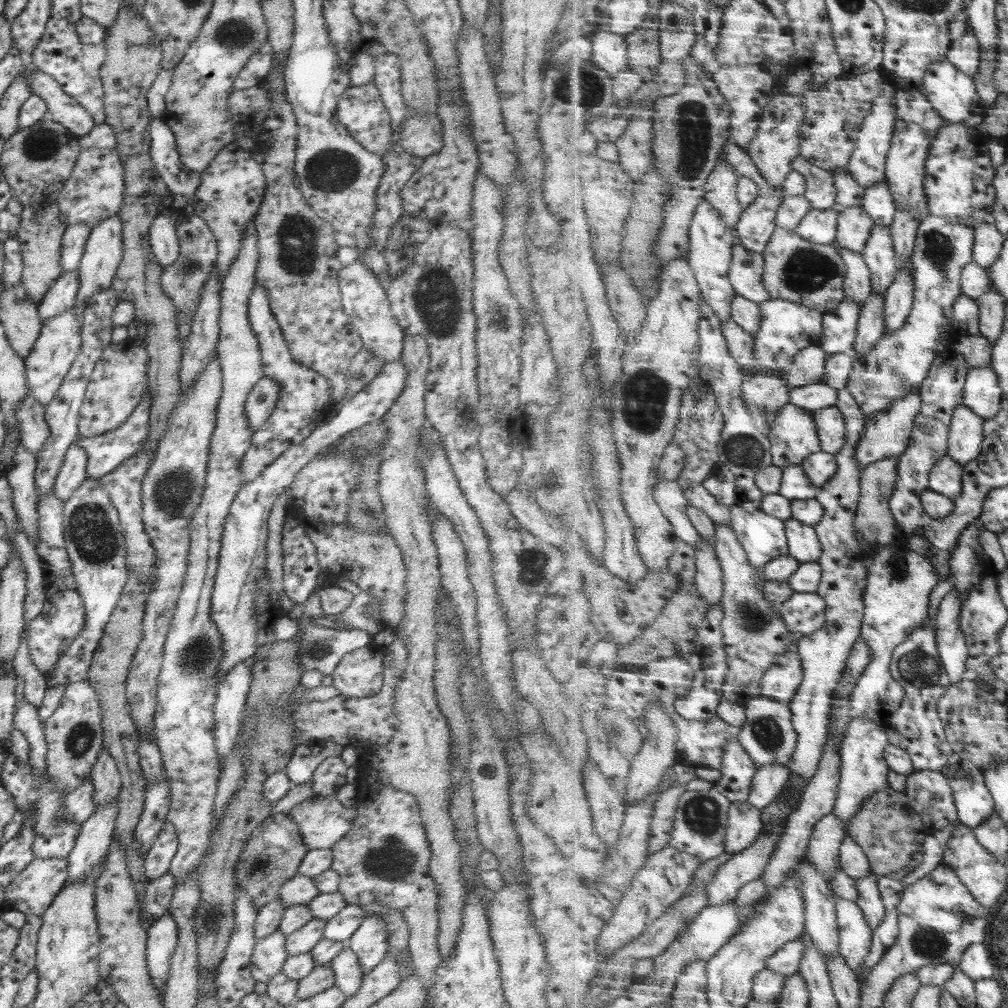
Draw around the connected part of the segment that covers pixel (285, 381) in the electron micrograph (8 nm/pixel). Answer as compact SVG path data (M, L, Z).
M259 284L255 285L250 295L248 314L252 330L259 340L264 374L275 378L280 383L281 391L276 408L268 420L257 431L254 431L251 445L244 455L244 462L240 466L244 485L258 477L258 474L262 473L270 463L274 463L289 446L300 444L317 427L331 393L327 378L293 359L278 321L271 314L266 291Z

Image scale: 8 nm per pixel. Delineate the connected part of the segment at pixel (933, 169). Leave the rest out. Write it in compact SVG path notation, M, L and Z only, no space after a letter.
M946 122L946 127L938 133L931 157L928 159L925 187L932 215L971 222L976 229L980 224L991 221L997 199L995 187L997 169L988 147L990 139L976 127Z

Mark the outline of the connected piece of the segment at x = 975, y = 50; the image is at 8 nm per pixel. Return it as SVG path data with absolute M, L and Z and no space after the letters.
M968 24L968 32L962 39L952 42L948 60L959 67L960 70L975 77L981 70L983 61L983 44L980 43L980 36L976 35L974 27Z

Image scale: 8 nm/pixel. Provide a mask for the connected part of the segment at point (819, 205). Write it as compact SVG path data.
M802 155L795 158L792 166L807 176L809 187L805 198L813 204L814 209L826 210L836 206L839 190L832 171L810 162Z

